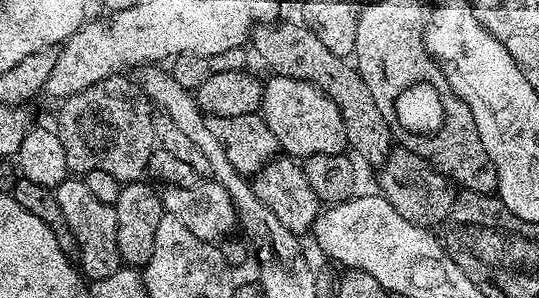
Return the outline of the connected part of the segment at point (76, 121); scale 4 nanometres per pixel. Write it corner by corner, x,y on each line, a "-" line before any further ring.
125,74
109,76
60,101
61,113
57,116
55,129
59,141
63,142
64,153
67,154
66,166
70,173
84,174
91,170
104,170
122,184
130,184
133,180
142,179
146,175
149,159
155,147
153,139
155,108
144,91
134,81
133,85
129,78

